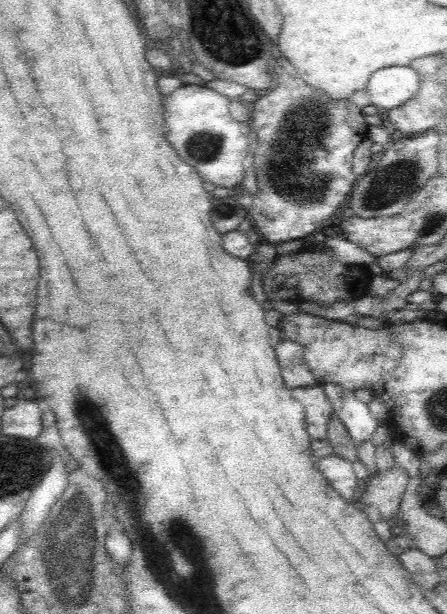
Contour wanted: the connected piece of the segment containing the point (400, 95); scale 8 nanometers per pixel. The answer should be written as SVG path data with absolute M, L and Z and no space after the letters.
M389 66L371 74L366 90L373 100L371 106L391 110L405 104L417 94L423 79L410 66Z

